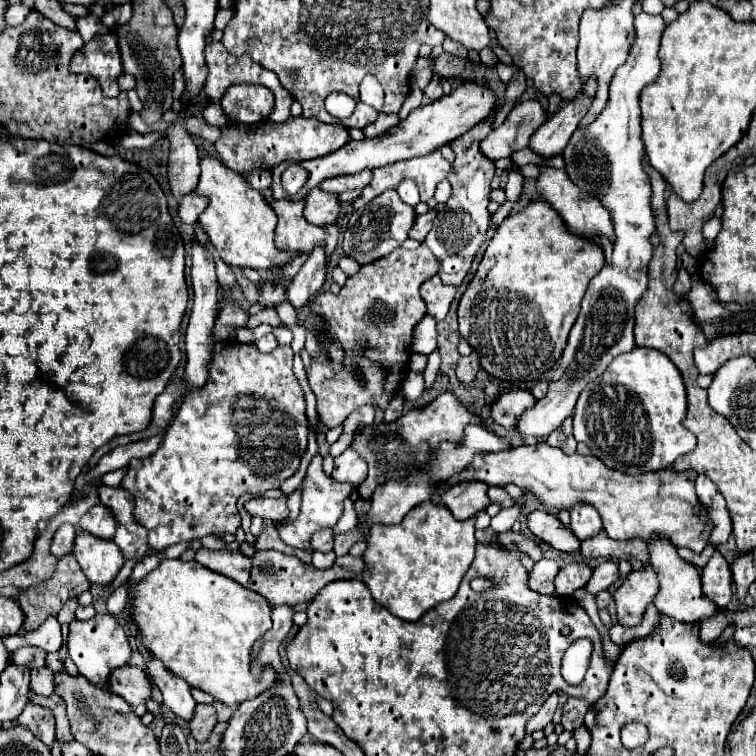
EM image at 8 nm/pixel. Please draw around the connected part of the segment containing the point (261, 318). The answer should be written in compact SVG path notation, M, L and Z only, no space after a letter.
M261 308L257 314L249 316L245 328L251 328L251 330L253 330L253 328L257 328L257 326L263 324L263 322L267 322L267 324L271 324L271 326L279 326L279 324L281 324L275 308Z

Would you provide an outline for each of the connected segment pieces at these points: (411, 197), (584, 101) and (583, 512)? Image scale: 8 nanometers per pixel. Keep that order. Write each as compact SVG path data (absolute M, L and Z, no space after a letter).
M403 180L403 182L399 184L397 194L399 194L399 198L403 198L405 204L413 204L413 206L419 204L419 190L417 190L417 186L415 186L413 182L409 182L409 180Z
M587 80L587 88L575 96L575 100L567 102L567 106L559 108L531 138L529 148L537 154L549 158L553 154L561 154L571 138L573 130L579 126L583 116L587 114L587 104L591 104L591 96L595 96L595 80Z
M577 504L569 510L569 514L571 514L571 530L579 540L597 536L603 530L599 512L589 504Z

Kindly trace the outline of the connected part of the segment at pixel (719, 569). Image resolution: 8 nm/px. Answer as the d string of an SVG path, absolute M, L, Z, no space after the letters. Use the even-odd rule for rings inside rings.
M715 550L711 560L701 572L703 592L709 600L713 600L719 608L725 608L733 598L733 580L731 580L731 568L725 556Z

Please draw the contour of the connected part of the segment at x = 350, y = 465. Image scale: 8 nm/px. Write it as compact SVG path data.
M347 448L341 456L335 458L335 470L331 474L331 478L335 482L347 482L353 488L357 488L367 476L367 462L361 460L361 456L353 450Z

